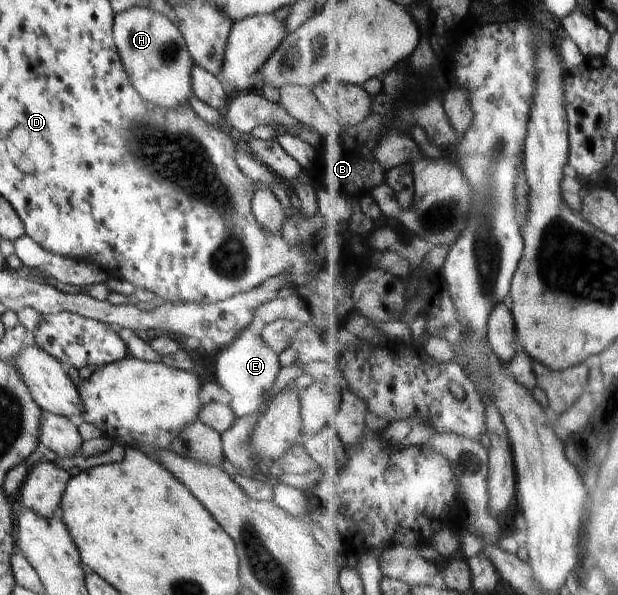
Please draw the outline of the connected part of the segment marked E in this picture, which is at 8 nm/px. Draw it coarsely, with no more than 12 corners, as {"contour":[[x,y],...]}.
{"contour":[[247,327],[215,360],[236,417],[265,408],[282,368]]}

